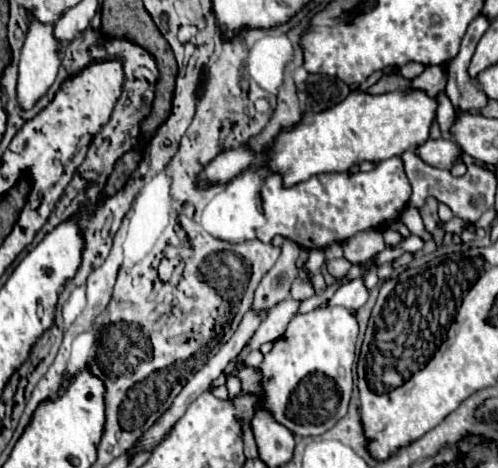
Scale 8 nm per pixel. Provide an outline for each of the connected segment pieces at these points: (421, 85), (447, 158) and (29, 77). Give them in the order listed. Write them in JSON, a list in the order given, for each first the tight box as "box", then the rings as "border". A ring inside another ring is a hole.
[{"box":[409,67,447,94],"border":[[[427,67],[419,77],[411,81],[409,87],[424,91],[426,94],[437,94],[445,89],[447,72],[443,67]]]},{"box":[415,137,461,169],"border":[[[439,137],[439,139],[427,139],[423,147],[415,147],[415,155],[419,155],[419,159],[423,159],[431,167],[451,169],[451,165],[459,161],[461,149],[453,141]]]},{"box":[17,17,61,109],"border":[[[29,17],[29,33],[25,39],[25,45],[21,49],[19,59],[19,79],[17,79],[17,103],[21,109],[33,109],[37,101],[47,93],[47,89],[53,85],[59,65],[61,65],[61,43],[53,37],[53,25],[41,23],[33,17]]]}]

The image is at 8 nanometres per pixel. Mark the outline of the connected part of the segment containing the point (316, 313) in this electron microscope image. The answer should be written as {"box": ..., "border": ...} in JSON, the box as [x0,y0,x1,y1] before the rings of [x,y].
{"box":[259,307,358,437],"border":[[[317,307],[305,315],[295,315],[285,333],[275,341],[273,351],[265,355],[265,361],[259,365],[265,383],[265,405],[281,425],[291,429],[291,433],[319,437],[347,415],[353,393],[353,361],[358,334],[358,322],[345,307]]]}

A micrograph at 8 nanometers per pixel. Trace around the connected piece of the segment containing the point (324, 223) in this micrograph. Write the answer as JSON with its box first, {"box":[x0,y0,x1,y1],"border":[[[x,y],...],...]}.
{"box":[257,157,411,251],"border":[[[391,157],[391,159],[377,163],[375,169],[369,173],[361,173],[361,171],[355,175],[349,175],[347,171],[345,173],[323,173],[323,175],[315,175],[315,177],[311,177],[295,187],[289,187],[289,189],[283,187],[279,175],[269,175],[261,187],[263,215],[267,221],[263,227],[257,229],[257,239],[263,243],[269,243],[275,235],[283,235],[309,251],[325,249],[327,245],[331,245],[335,241],[339,241],[339,243],[347,241],[349,237],[353,237],[359,231],[383,229],[385,223],[399,219],[409,197],[411,197],[411,185],[405,177],[403,163],[399,157]]]}

